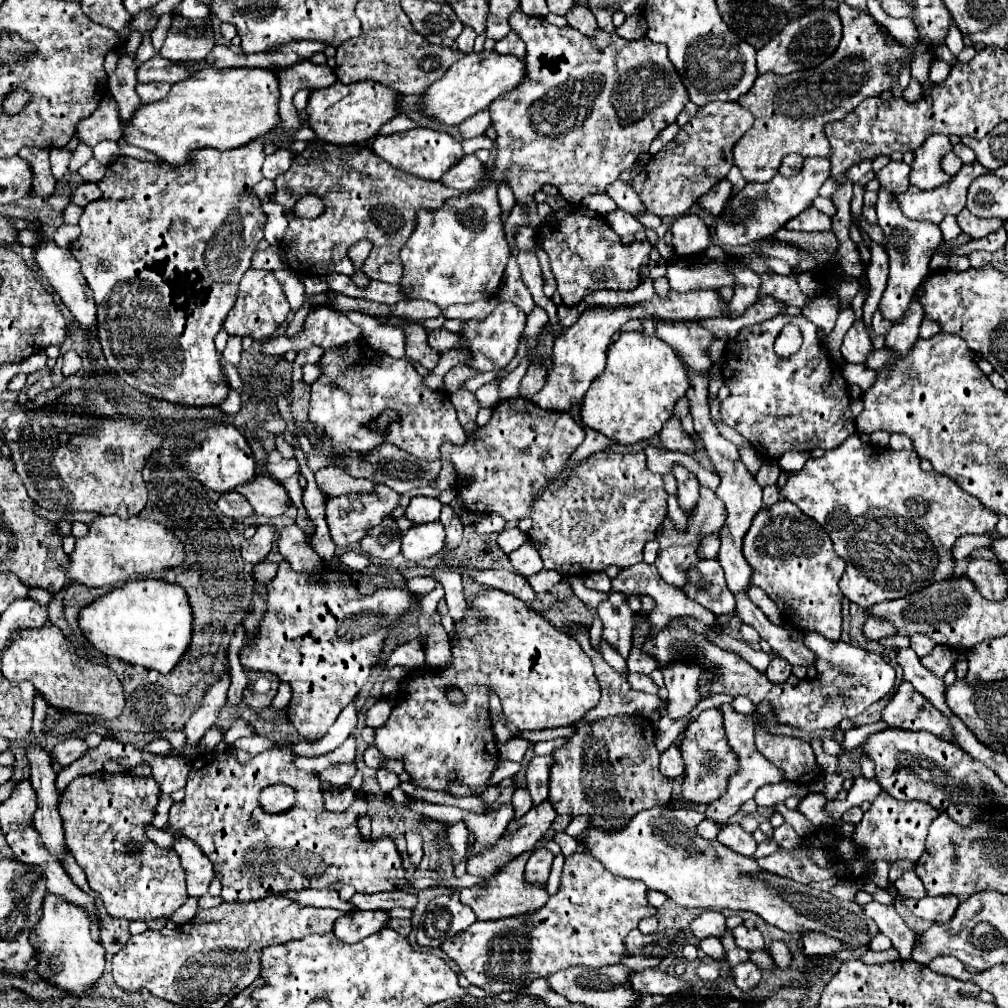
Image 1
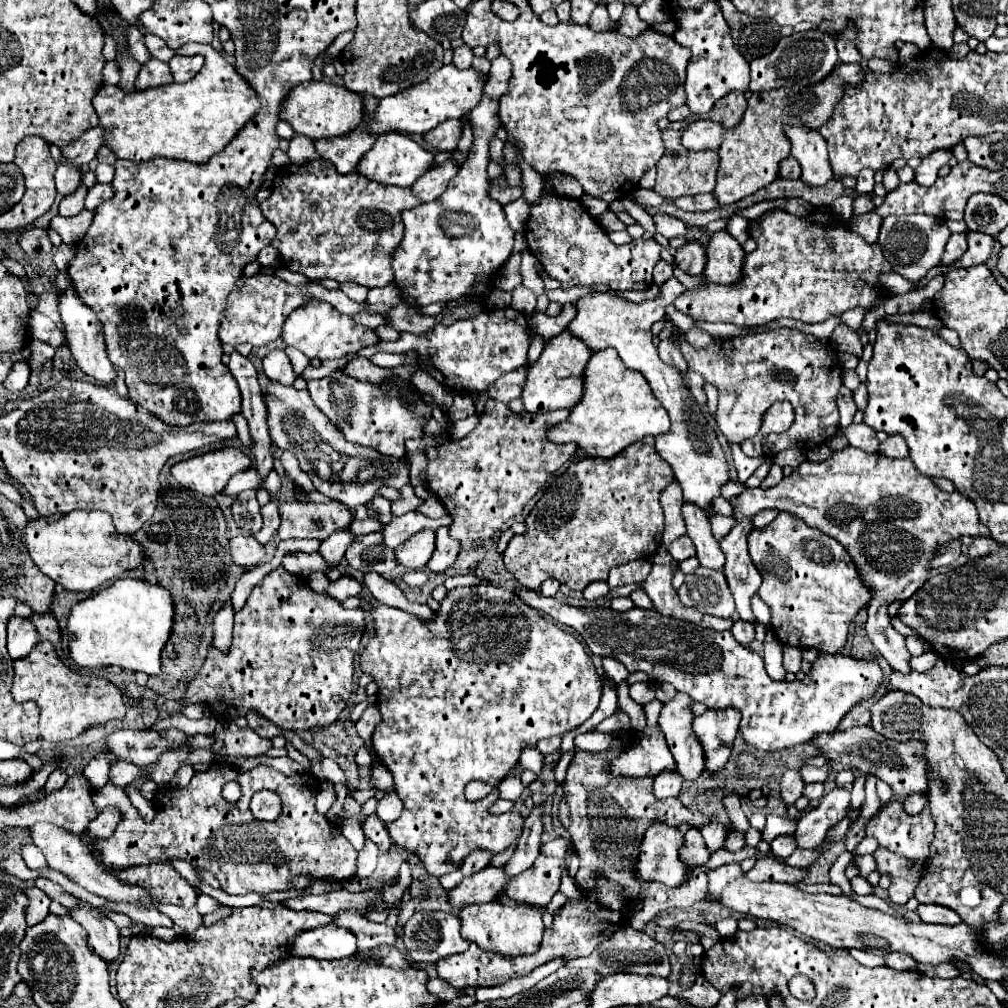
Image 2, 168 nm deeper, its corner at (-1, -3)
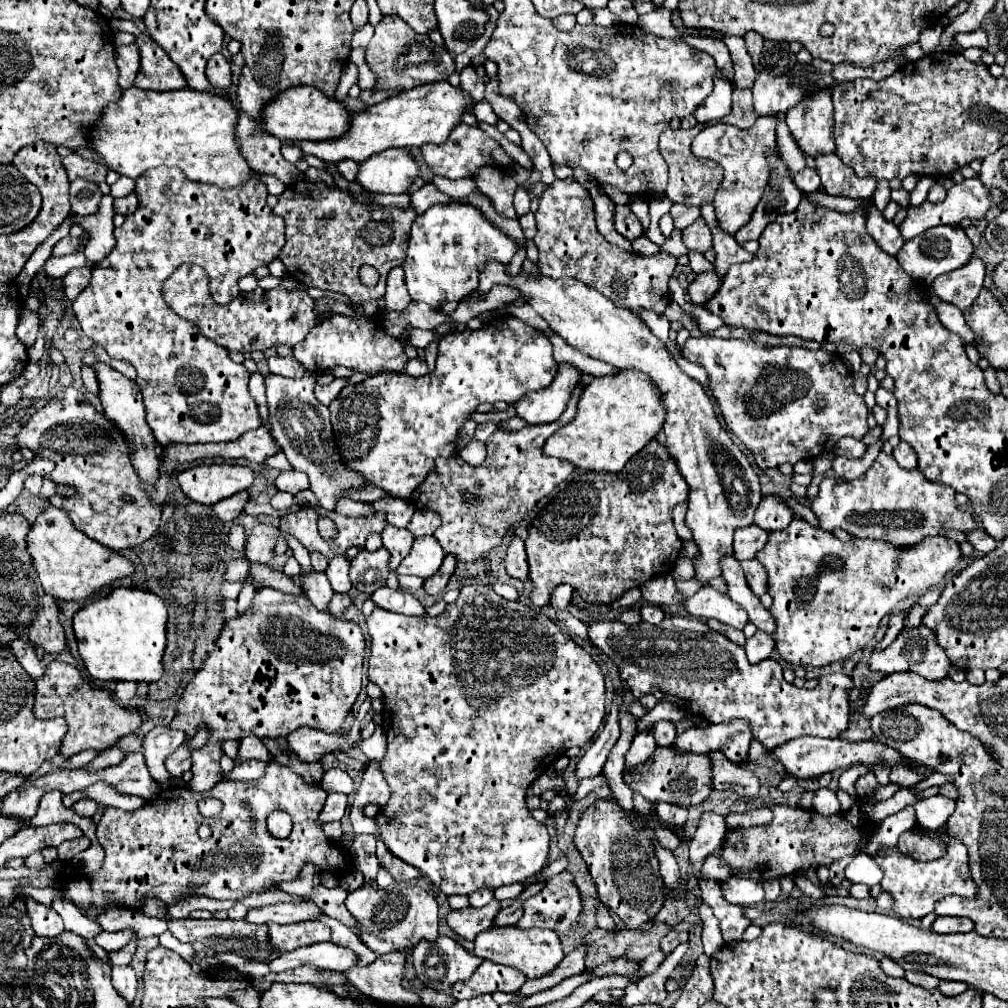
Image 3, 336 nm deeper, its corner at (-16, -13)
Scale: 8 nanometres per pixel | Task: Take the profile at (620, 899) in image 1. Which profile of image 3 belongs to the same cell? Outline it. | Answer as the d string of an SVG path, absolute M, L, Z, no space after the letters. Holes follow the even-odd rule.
M484 961L470 979L466 981L456 981L452 985L452 995L456 999L474 999L478 995L486 995L486 993L516 993L528 977L524 977L524 973L506 967L506 965L498 965L492 961Z

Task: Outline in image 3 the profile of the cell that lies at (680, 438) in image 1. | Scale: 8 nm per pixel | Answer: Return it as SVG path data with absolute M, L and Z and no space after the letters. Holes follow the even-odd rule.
M488 265L488 269L484 269L480 275L480 285L476 291L480 297L484 297L494 285L518 287L524 299L544 317L550 329L564 337L574 349L606 361L616 369L642 371L656 383L656 387L662 391L664 405L668 405L668 425L664 425L666 449L680 475L690 485L686 525L702 553L700 559L694 561L696 579L708 583L712 577L718 577L720 557L732 553L734 529L752 525L762 493L758 475L752 471L746 455L716 419L714 405L702 385L682 373L666 345L650 333L648 325L640 321L638 315L616 307L608 297L580 281L548 279L544 275L532 279L524 271L518 277L510 277L502 265Z

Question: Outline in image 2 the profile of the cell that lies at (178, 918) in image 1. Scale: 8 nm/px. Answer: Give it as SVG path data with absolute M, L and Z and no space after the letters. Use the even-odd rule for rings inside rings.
M107 901L107 907L113 909L113 911L119 911L119 913L125 913L127 917L131 917L135 923L141 923L141 925L147 925L147 927L155 927L155 925L163 925L163 927L173 927L173 921L159 913L157 909L145 909L145 907L137 907L137 905L131 905L131 903L113 903L113 901Z

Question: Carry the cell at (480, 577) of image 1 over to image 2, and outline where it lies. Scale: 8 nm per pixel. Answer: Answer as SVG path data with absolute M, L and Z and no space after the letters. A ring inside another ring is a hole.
M521 589L519 597L557 623L573 627L585 637L593 655L613 657L621 661L629 673L643 671L651 683L671 683L677 691L711 709L737 707L743 715L739 735L747 745L763 751L793 747L807 743L819 733L833 733L849 709L869 699L883 683L877 663L857 661L841 653L819 655L803 681L773 681L763 667L763 659L749 647L739 645L731 631L715 631L669 619L653 609L633 607L625 613L617 613L611 607L579 609L531 589Z

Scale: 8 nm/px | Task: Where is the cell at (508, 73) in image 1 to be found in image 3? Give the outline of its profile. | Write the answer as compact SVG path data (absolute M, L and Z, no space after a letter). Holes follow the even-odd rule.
M448 81L420 85L418 89L410 89L408 93L398 93L388 97L386 101L368 107L362 113L352 115L350 131L334 141L298 141L296 145L310 155L316 155L322 161L338 163L342 159L366 161L368 157L392 149L392 147L420 147L424 143L444 143L454 127L462 123L462 115L470 113L476 101L462 89L454 87Z

